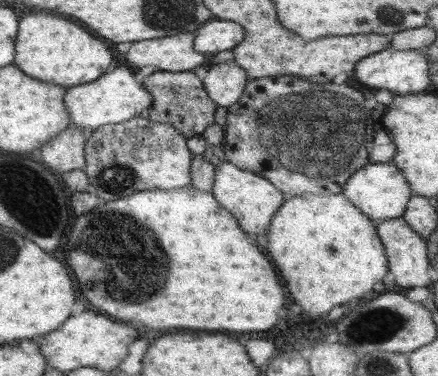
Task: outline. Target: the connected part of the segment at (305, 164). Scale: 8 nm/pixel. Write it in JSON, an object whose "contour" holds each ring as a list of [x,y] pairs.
{"contour":[[[297,76],[249,79],[240,99],[227,107],[222,144],[226,160],[241,170],[266,178],[284,194],[286,200],[305,193],[341,193],[349,177],[370,163],[371,140],[380,126],[373,117],[374,107],[365,104],[366,98],[347,83],[314,83]]]}

